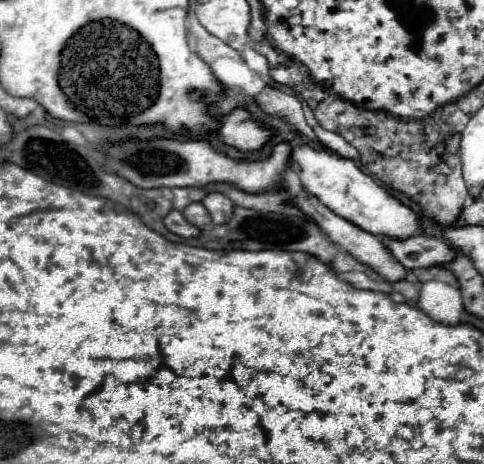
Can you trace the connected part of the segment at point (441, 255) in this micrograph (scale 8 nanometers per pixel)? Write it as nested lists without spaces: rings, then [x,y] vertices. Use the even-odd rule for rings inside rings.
[[[414,235],[410,239],[390,239],[382,237],[386,249],[402,263],[404,269],[420,269],[432,267],[436,263],[446,263],[454,259],[454,251],[448,247],[444,239]]]

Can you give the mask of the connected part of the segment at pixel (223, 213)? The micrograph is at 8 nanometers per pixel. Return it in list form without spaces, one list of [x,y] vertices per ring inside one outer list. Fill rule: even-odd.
[[[208,193],[204,199],[202,199],[202,205],[208,209],[214,225],[220,225],[220,223],[226,223],[230,221],[232,217],[232,209],[234,209],[234,203],[224,195],[224,193]]]

